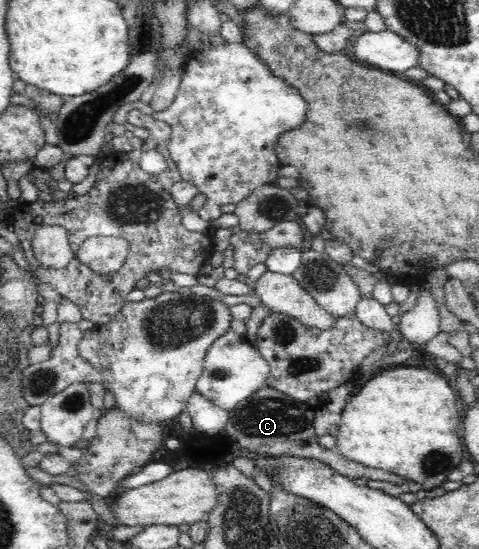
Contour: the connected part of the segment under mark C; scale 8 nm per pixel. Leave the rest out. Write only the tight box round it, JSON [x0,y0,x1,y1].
[220,385,422,494]

